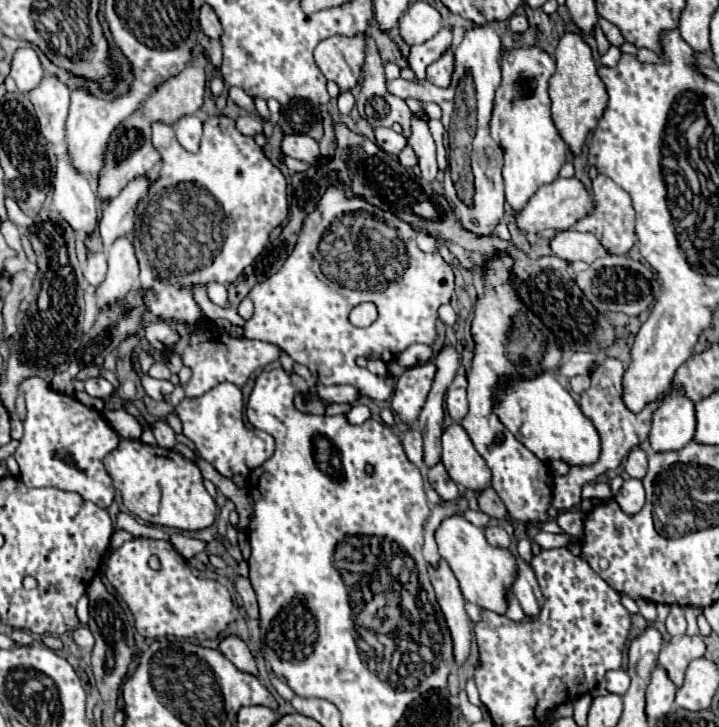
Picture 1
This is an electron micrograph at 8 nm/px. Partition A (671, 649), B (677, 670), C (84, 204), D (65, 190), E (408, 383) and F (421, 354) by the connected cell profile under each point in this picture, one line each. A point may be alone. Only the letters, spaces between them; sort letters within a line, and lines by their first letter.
A B
C D
E
F

